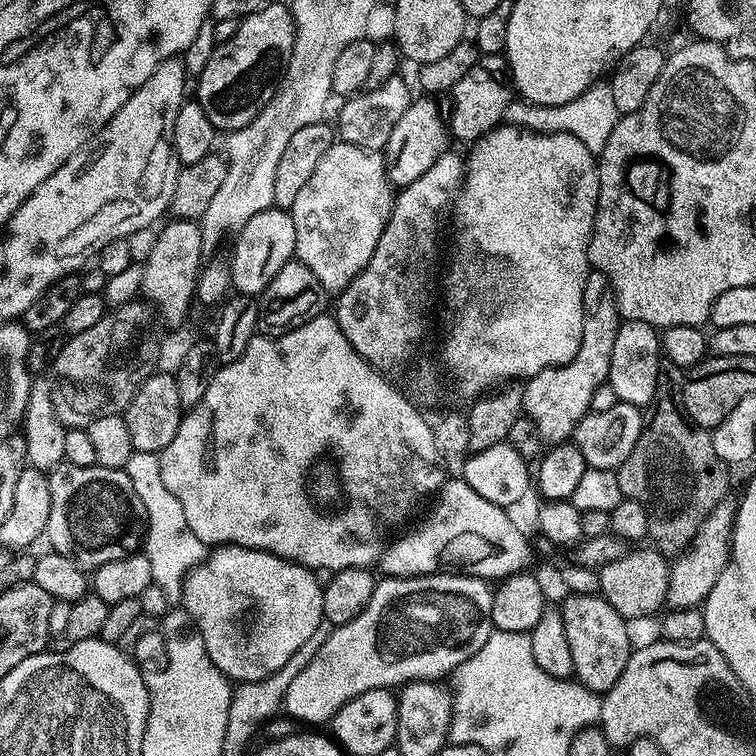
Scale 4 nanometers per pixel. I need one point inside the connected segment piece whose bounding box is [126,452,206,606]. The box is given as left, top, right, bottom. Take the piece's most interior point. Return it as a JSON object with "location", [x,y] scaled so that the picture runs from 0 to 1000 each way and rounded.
{"location":[230,728]}

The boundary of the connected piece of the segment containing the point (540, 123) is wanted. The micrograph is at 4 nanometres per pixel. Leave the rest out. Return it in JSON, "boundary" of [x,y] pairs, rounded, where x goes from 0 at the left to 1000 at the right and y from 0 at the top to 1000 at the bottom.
{"boundary":[[[790,108],[782,111],[770,124],[765,124],[759,135],[749,135],[743,140],[717,140],[700,138],[688,130],[679,131],[667,147],[667,159],[673,165],[701,169],[708,175],[751,175],[765,183],[765,188],[770,188],[775,198],[792,204],[802,188],[807,188],[807,177],[812,177],[812,167],[821,152],[817,140],[812,140],[812,124],[804,110]]]}

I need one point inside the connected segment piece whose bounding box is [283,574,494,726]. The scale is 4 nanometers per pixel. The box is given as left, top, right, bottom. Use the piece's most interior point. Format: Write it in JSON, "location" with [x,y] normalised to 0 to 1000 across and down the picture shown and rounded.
{"location":[549,829]}

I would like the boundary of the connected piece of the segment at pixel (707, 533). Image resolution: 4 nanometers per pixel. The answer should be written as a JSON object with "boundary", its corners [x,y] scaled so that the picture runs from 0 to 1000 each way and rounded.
{"boundary":[[[959,659],[944,669],[942,679],[929,690],[929,696],[918,706],[915,718],[909,726],[888,742],[884,754],[884,791],[885,806],[918,804],[930,800],[939,780],[944,780],[944,770],[955,759],[968,735],[968,698],[974,693],[975,663]]]}

